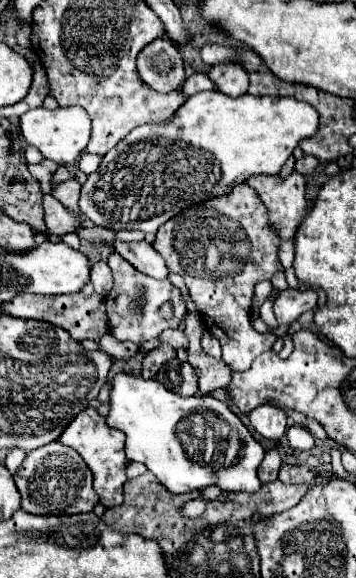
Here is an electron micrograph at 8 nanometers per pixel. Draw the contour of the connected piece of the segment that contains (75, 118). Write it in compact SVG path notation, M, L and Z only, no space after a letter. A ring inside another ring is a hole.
M44 107L30 109L20 117L20 131L28 145L36 147L46 159L58 165L72 165L90 141L90 117L82 107L58 107L48 111Z

